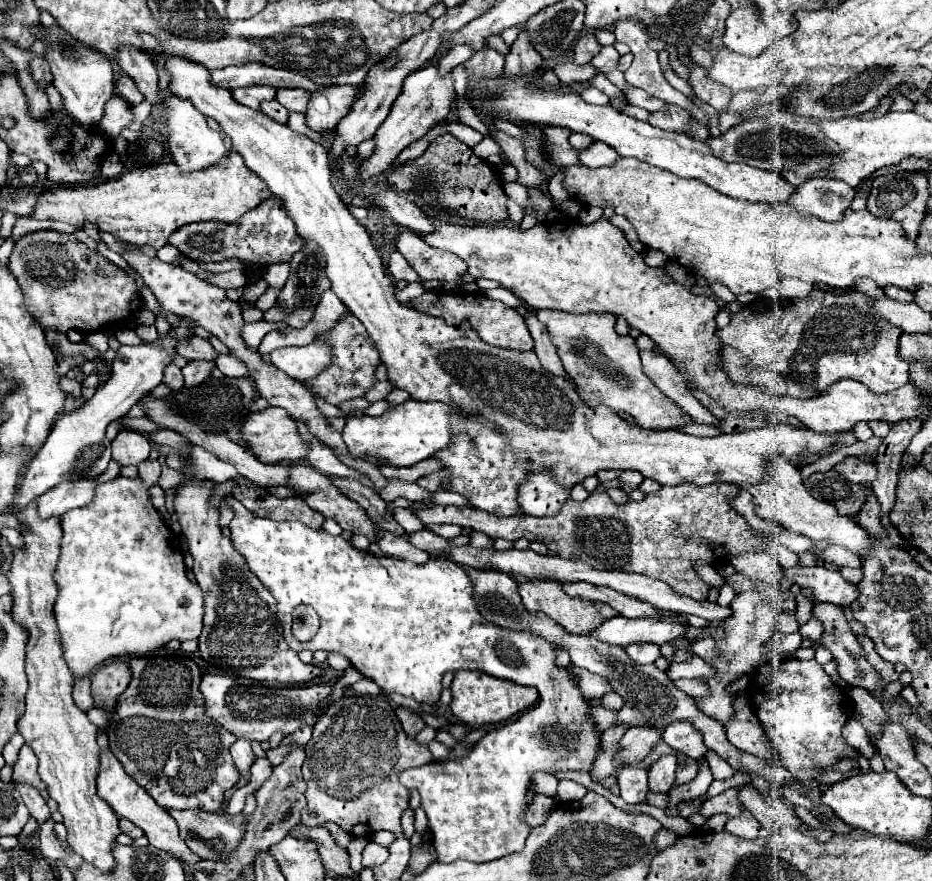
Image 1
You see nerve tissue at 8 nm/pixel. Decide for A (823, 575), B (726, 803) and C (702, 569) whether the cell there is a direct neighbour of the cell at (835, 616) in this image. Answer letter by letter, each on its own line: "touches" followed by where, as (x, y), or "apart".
A: touches (830, 603)
B: apart
C: apart

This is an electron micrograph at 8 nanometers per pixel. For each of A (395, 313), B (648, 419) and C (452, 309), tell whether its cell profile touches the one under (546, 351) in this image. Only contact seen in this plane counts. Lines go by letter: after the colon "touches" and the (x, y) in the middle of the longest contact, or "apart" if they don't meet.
A: touches (546, 369)
B: touches (552, 344)
C: touches (529, 331)

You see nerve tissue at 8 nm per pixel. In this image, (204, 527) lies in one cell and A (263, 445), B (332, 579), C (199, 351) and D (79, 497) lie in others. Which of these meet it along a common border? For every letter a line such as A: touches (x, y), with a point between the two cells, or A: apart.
A: apart
B: touches (268, 590)
C: apart
D: apart

